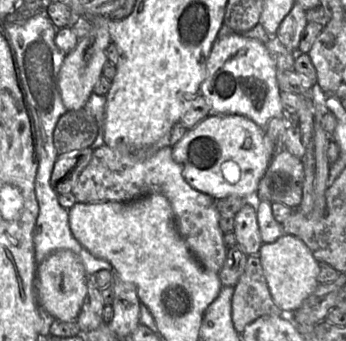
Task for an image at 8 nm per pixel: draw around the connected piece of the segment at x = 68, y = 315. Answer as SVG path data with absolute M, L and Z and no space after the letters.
M70 250L51 253L36 267L34 289L40 309L55 320L76 321L87 294L87 275L81 260Z

